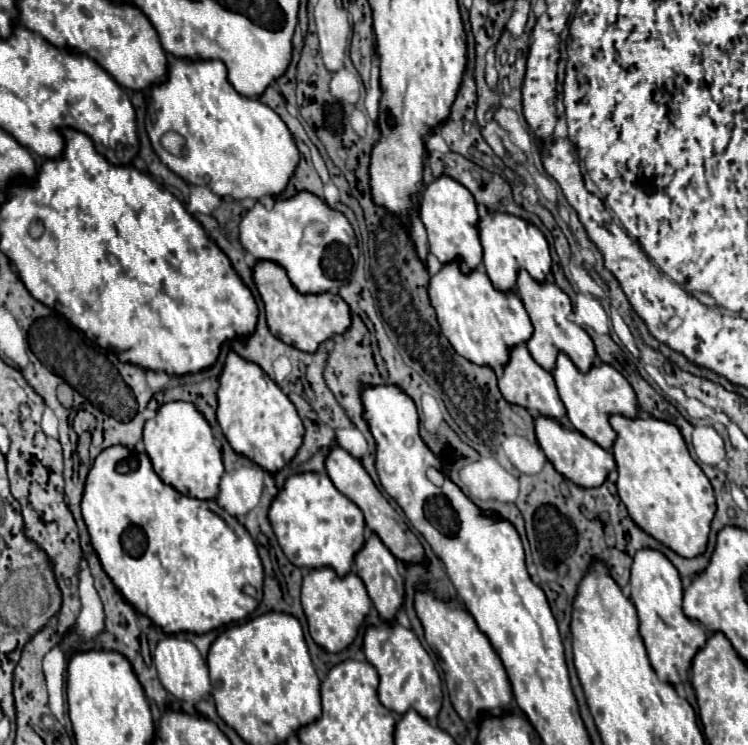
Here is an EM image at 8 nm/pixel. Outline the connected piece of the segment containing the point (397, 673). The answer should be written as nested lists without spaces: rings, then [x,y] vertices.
[[[383,623],[383,625],[369,625],[363,635],[363,653],[367,661],[377,669],[379,673],[379,699],[397,715],[403,715],[407,709],[419,711],[425,719],[437,717],[443,701],[441,691],[441,679],[439,673],[429,657],[429,653],[423,649],[421,641],[411,629],[405,629],[399,623]]]

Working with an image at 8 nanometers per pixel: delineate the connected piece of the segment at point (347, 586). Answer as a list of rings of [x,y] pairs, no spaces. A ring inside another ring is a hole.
[[[317,567],[305,573],[301,587],[301,603],[307,615],[311,637],[317,645],[331,653],[345,649],[355,639],[359,625],[371,609],[371,599],[363,581],[353,571],[345,577],[339,577],[331,567]]]

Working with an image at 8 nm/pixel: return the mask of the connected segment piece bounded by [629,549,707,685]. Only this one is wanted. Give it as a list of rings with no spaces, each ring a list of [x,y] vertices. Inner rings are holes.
[[[641,549],[635,553],[630,571],[631,594],[637,615],[639,615],[639,633],[645,641],[649,661],[659,679],[673,685],[683,683],[689,675],[689,665],[699,647],[707,641],[707,631],[697,619],[689,619],[683,609],[683,585],[675,565],[655,549]]]

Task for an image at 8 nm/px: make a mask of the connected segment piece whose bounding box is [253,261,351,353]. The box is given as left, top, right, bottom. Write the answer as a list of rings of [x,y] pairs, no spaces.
[[[257,261],[253,267],[253,281],[255,287],[261,293],[263,305],[265,305],[265,315],[267,315],[267,325],[275,337],[279,337],[283,343],[293,345],[301,351],[313,353],[319,343],[333,335],[341,335],[351,319],[349,319],[349,307],[347,303],[333,293],[299,293],[289,277],[287,271],[273,263],[273,261]]]

